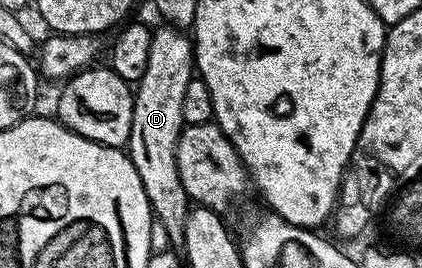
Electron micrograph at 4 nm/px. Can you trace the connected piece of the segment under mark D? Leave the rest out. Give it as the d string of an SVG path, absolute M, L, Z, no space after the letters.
M170 25L156 26L151 32L149 45L149 65L145 65L145 73L139 78L133 94L133 125L126 150L131 156L131 163L137 169L137 177L141 177L141 185L145 189L145 197L151 206L154 222L165 225L170 246L182 248L185 241L185 221L193 206L193 200L185 193L185 185L181 185L181 173L177 173L177 141L185 126L181 105L185 102L185 88L196 74L195 49L190 38L187 39L182 30Z

